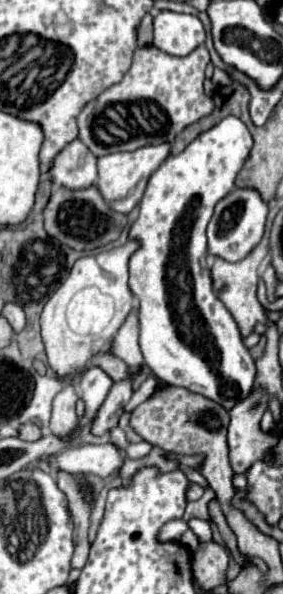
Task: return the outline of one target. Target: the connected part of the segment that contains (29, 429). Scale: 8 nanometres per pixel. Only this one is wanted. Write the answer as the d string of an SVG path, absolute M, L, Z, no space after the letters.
M24 423L20 427L20 433L18 433L18 437L24 439L24 441L36 441L40 435L42 435L40 433L40 427L36 427L34 423Z

